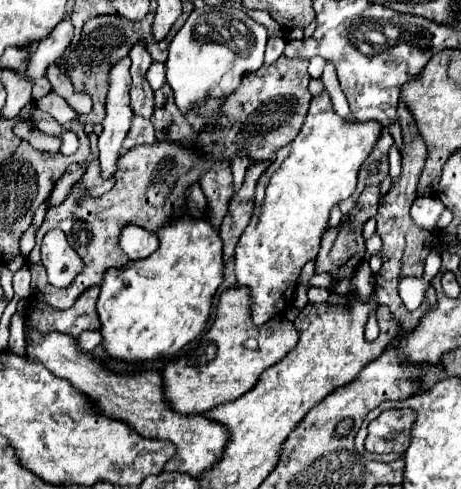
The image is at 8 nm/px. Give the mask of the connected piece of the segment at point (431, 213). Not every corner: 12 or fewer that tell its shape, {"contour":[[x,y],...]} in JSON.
{"contour":[[437,196],[413,202],[417,226],[437,234],[443,204]]}

